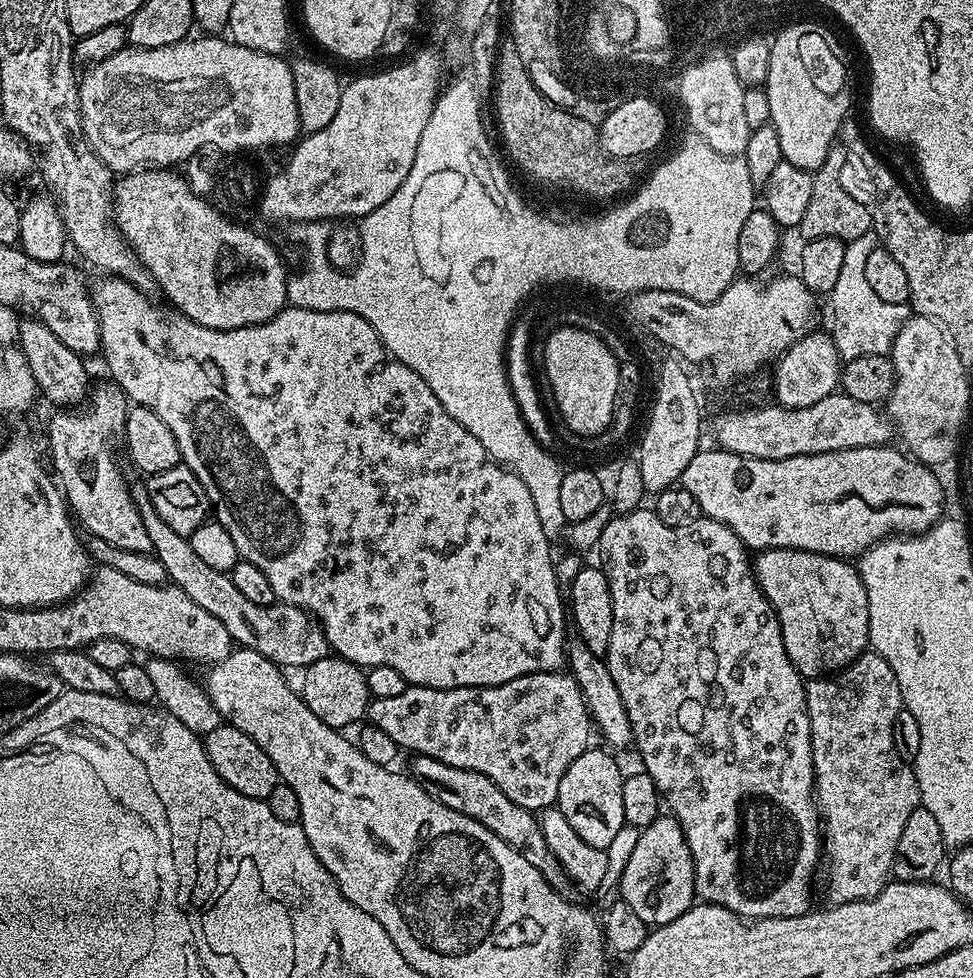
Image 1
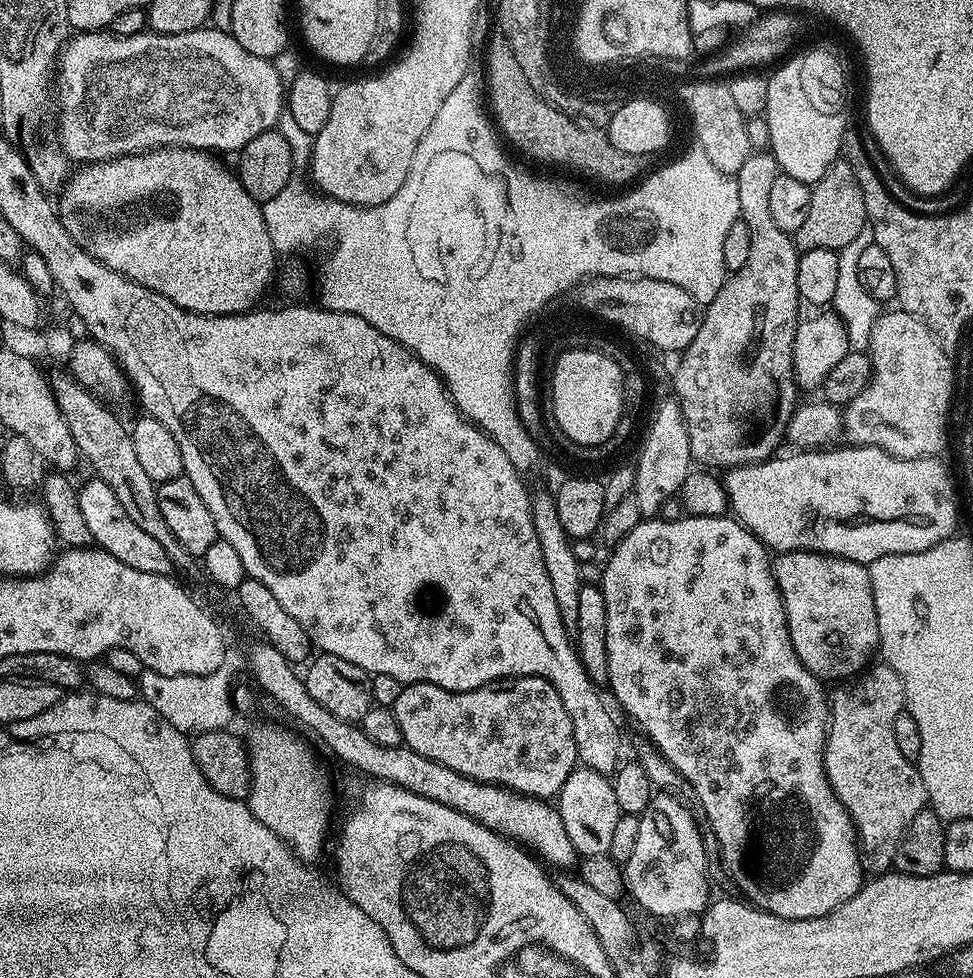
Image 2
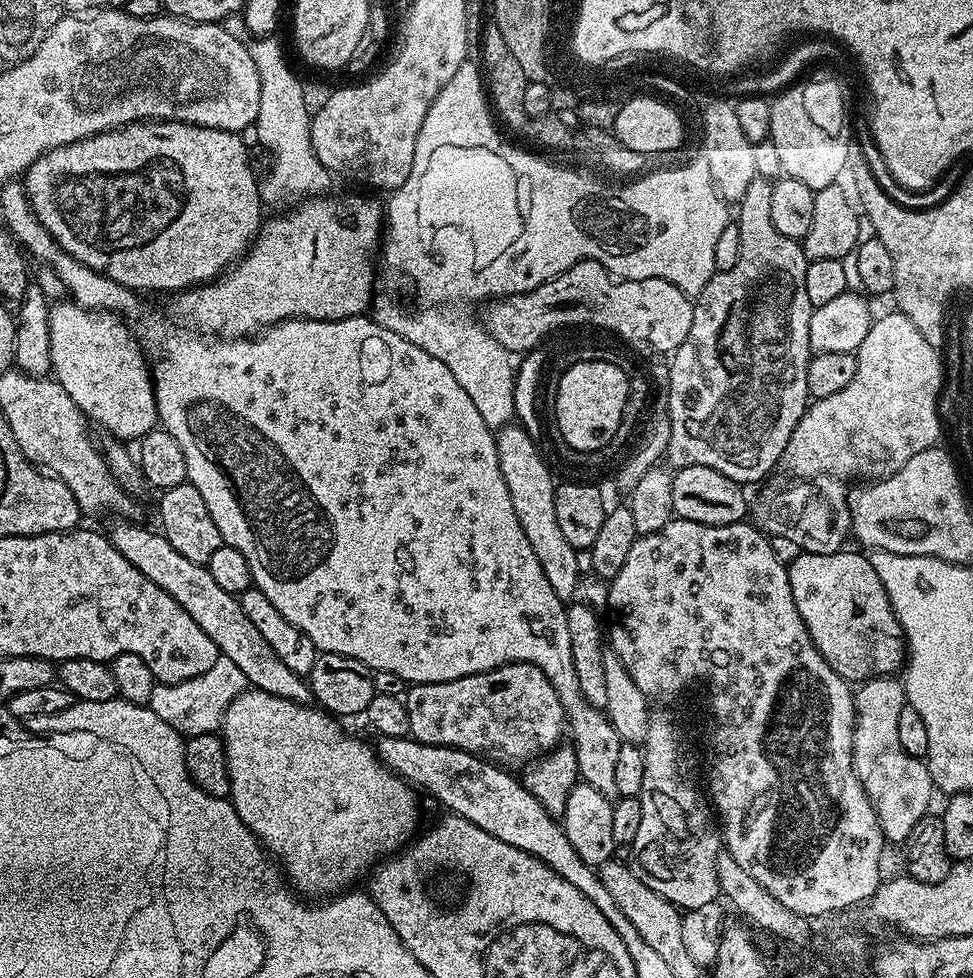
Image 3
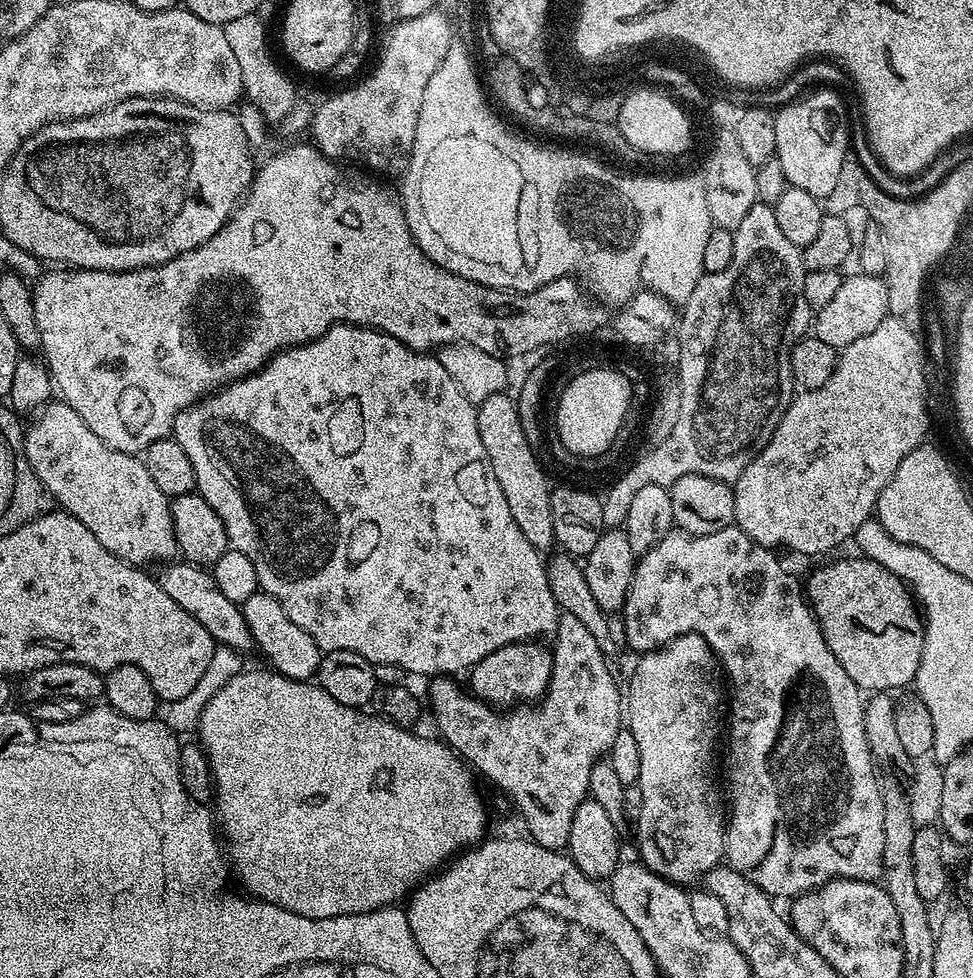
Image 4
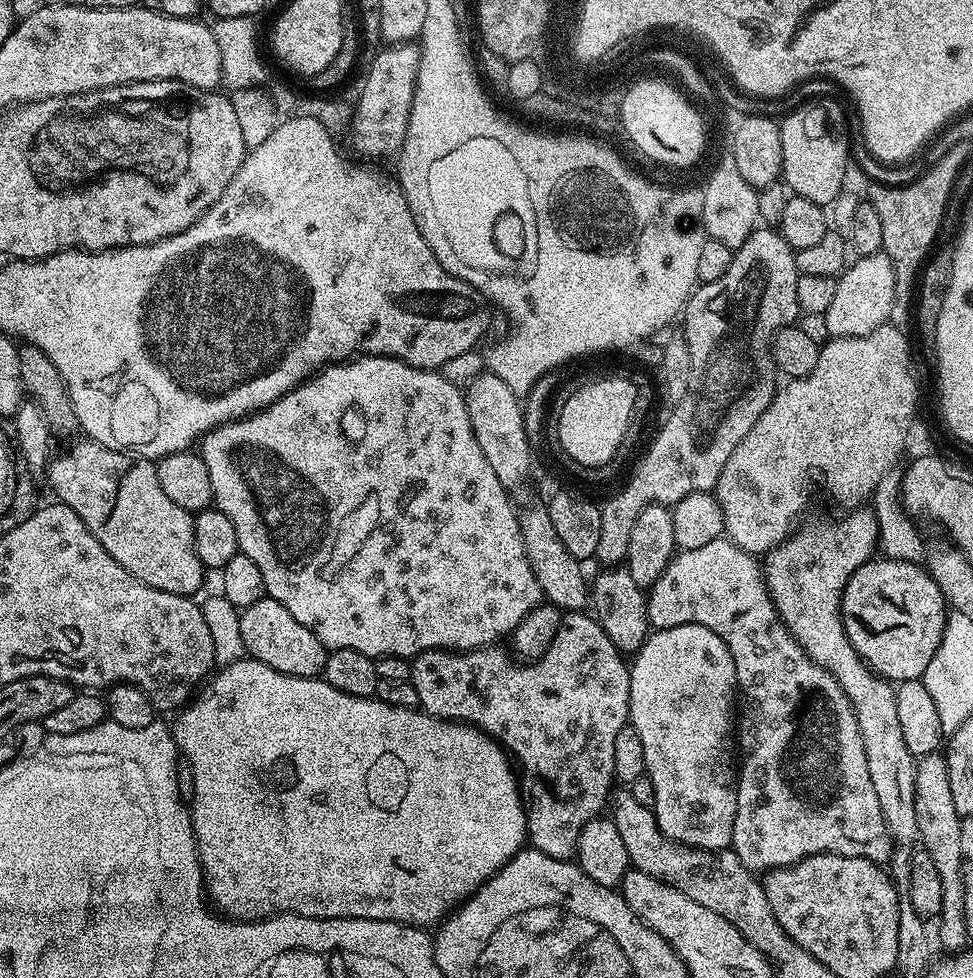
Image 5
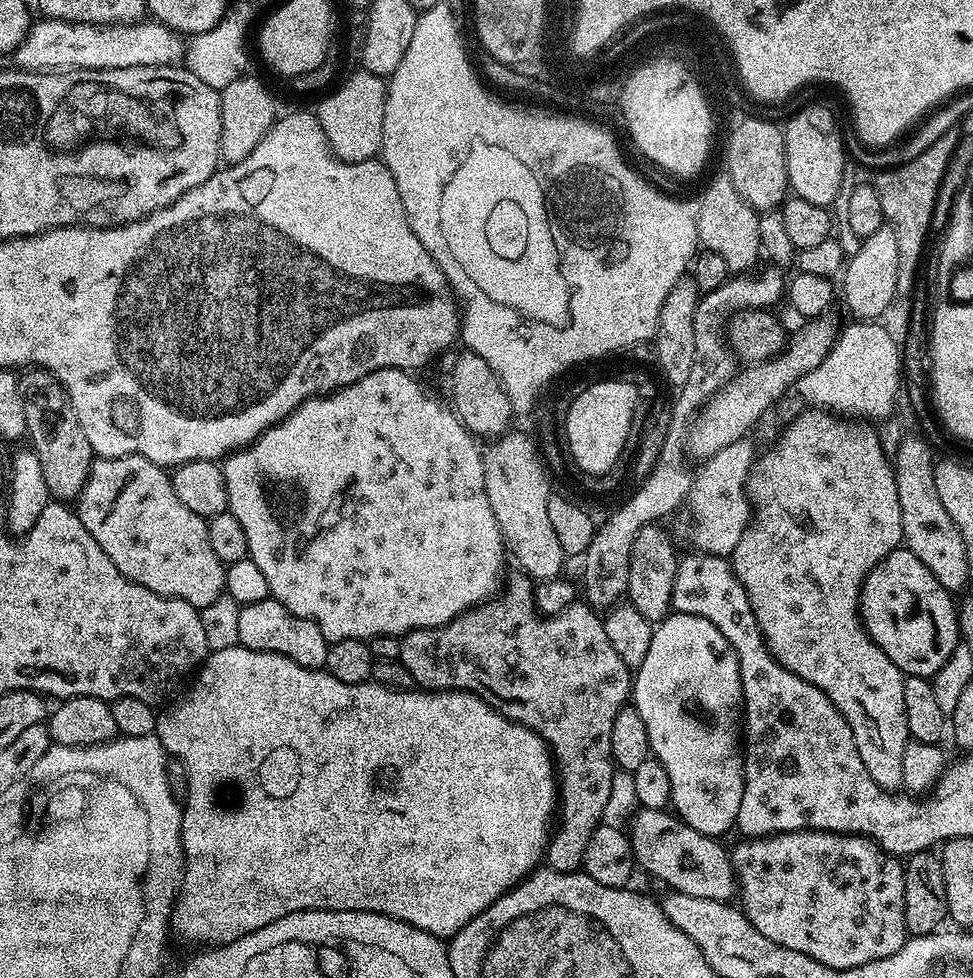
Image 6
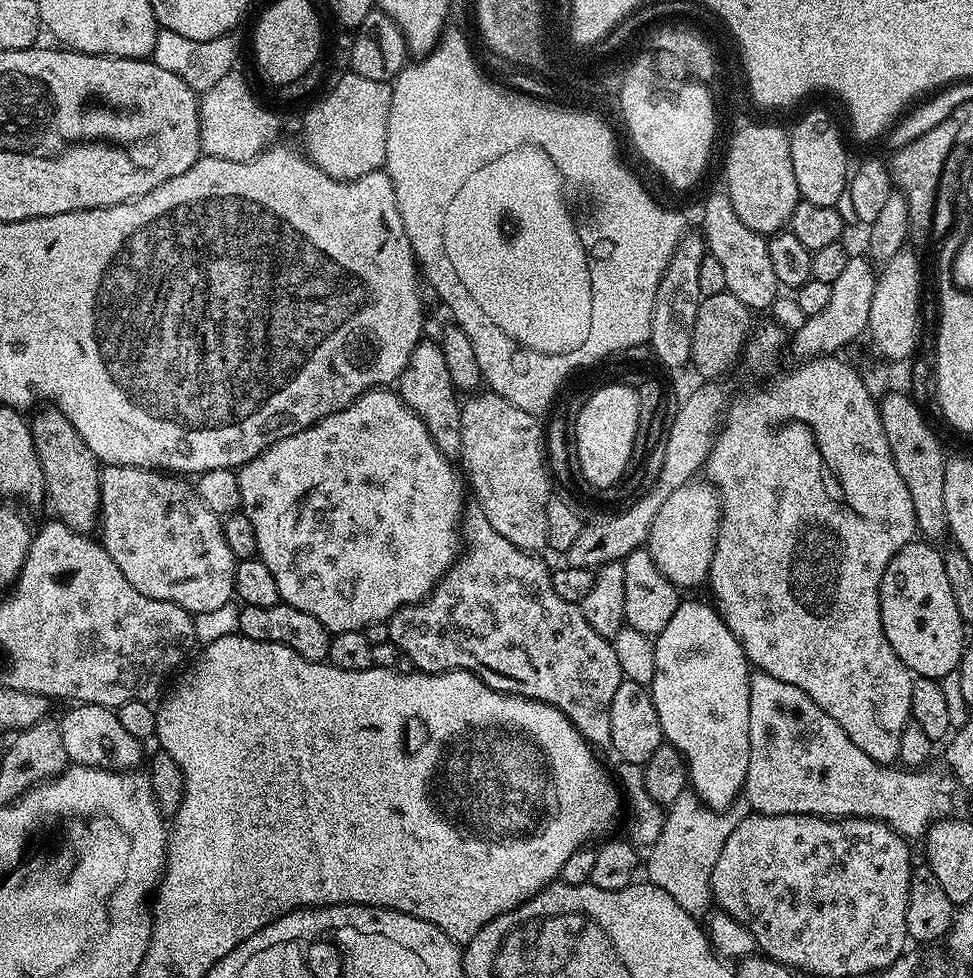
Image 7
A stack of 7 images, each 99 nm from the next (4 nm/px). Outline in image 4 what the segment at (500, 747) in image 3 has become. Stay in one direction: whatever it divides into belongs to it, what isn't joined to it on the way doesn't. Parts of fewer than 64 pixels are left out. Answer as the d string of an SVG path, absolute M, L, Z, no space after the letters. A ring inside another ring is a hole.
M523 640L502 646L494 650L494 654L486 654L486 658L475 664L467 677L467 687L472 695L493 706L520 706L525 702L539 701L548 689L552 673L552 648L544 644L547 643Z

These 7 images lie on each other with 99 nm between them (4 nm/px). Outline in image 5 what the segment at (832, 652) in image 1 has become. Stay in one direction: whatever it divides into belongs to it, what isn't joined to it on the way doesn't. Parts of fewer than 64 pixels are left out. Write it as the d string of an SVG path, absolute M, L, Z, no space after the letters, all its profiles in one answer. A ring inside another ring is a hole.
M887 558L867 560L850 574L840 613L850 646L858 650L873 672L889 682L923 677L930 658L934 658L942 642L944 624L948 620L944 594L927 567L910 560Z

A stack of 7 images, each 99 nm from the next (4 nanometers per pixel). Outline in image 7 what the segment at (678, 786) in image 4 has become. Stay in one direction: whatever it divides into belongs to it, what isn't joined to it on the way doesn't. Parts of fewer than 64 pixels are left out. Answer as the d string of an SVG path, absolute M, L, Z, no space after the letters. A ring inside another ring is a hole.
M681 599L678 610L674 610L670 622L666 622L666 630L662 630L660 635L655 637L654 678L650 685L650 691L654 702L654 710L658 714L658 722L662 726L665 741L673 744L680 751L681 756L684 757L686 780L691 791L695 792L696 797L703 804L707 804L708 807L723 810L741 795L746 770L750 766L750 665L740 645L740 639L724 625L724 620L719 611L711 603L708 604L703 604L700 600Z

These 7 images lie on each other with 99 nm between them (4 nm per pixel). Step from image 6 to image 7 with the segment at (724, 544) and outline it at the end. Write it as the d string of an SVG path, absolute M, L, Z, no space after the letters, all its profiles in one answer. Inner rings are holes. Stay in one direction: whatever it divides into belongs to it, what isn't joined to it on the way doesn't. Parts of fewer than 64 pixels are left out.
M707 482L696 483L678 486L678 490L666 498L662 510L658 510L658 518L654 518L650 526L646 541L648 553L654 558L658 570L662 570L662 574L666 574L666 578L680 590L707 581L720 529L720 497L716 489Z

